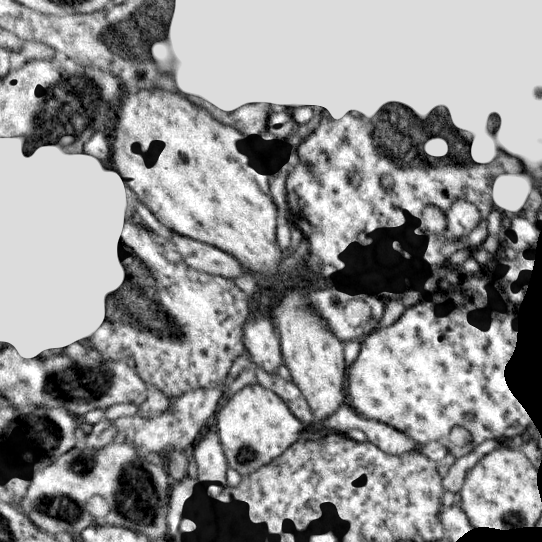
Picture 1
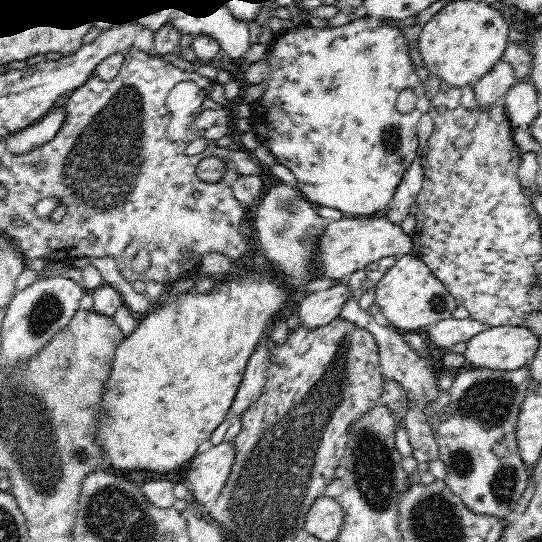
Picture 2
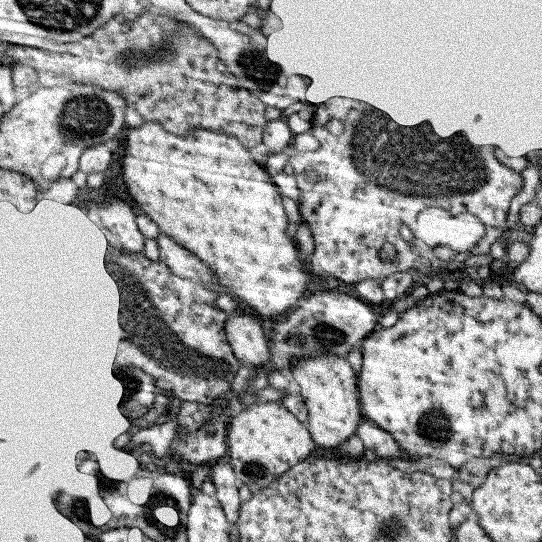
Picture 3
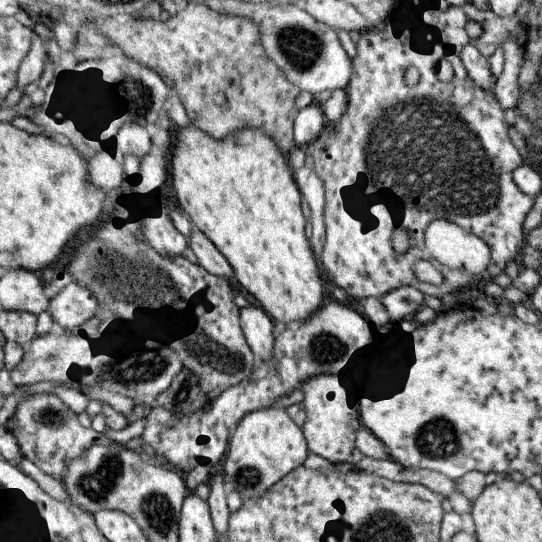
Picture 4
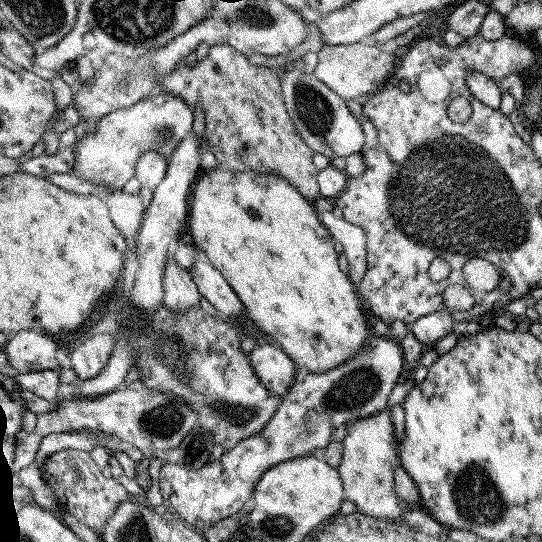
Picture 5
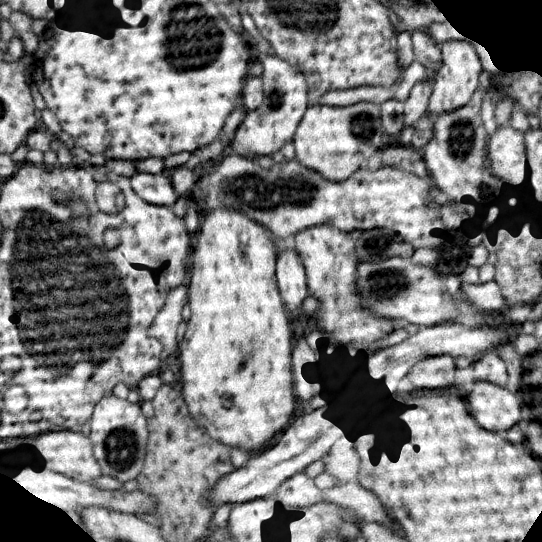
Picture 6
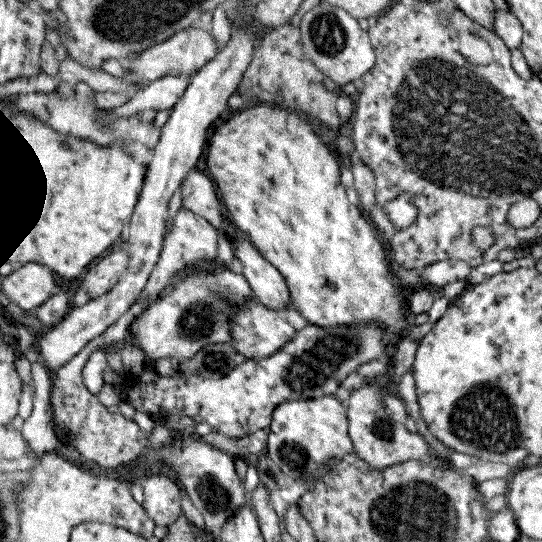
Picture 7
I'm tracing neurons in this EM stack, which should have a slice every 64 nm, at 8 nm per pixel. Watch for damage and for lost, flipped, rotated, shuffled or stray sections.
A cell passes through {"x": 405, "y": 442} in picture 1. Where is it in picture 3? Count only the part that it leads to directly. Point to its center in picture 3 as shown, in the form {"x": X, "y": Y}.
{"x": 382, "y": 444}

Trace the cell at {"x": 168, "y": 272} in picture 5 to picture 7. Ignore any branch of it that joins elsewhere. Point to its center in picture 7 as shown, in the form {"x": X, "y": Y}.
{"x": 189, "y": 240}

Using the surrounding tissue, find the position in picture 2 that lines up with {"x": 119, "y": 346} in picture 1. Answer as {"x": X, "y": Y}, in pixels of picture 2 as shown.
{"x": 340, "y": 441}

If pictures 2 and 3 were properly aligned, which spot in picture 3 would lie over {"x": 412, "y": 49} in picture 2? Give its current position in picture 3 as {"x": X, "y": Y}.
{"x": 512, "y": 452}

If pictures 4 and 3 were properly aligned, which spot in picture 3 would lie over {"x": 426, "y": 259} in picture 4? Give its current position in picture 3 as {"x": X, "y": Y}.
{"x": 417, "y": 243}

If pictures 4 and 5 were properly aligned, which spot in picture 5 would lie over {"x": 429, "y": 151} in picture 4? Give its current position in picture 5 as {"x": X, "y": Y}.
{"x": 459, "y": 194}

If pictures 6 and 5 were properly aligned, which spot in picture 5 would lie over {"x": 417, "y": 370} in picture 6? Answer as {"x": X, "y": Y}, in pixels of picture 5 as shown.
{"x": 106, "y": 346}

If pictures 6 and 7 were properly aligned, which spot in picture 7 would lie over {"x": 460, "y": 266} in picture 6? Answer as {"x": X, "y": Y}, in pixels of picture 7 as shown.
{"x": 136, "y": 383}

